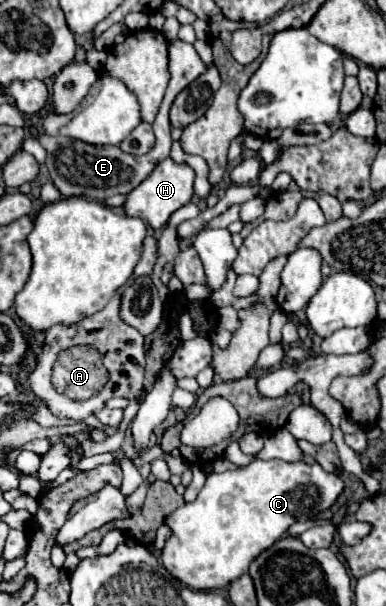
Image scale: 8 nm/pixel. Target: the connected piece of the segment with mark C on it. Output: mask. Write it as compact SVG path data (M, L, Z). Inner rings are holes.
M256 458L248 466L228 470L222 474L208 474L204 488L198 498L190 504L184 504L176 512L172 512L166 522L172 528L172 536L168 538L162 550L162 562L166 570L178 578L182 584L188 584L194 590L210 590L222 588L234 582L238 576L248 572L250 562L268 550L278 538L284 536L288 526L294 522L306 522L318 512L328 510L338 496L344 492L344 480L336 472L326 472L318 462L284 462L284 460L262 460Z

